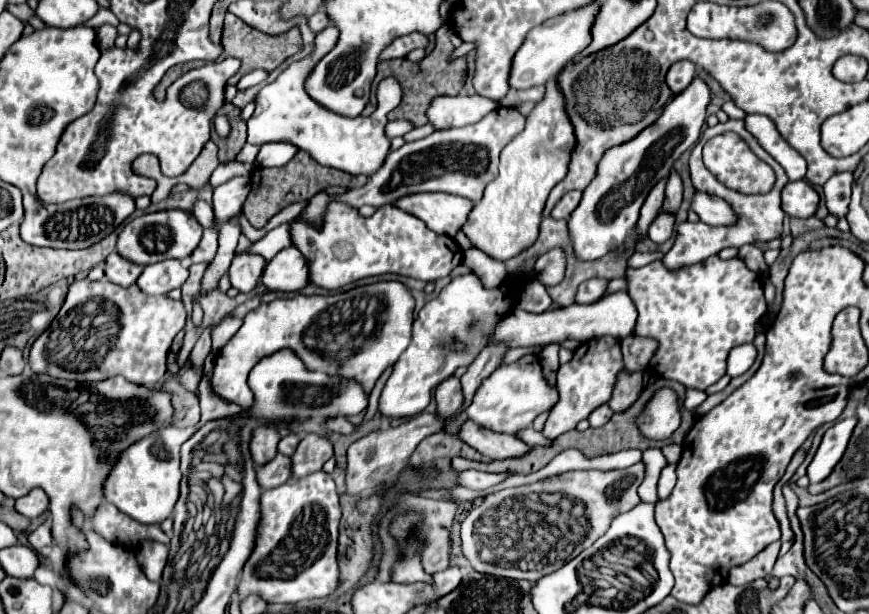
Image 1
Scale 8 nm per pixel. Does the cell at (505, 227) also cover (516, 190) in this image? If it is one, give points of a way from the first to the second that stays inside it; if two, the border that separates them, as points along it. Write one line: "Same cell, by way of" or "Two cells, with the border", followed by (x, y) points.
Same cell, by way of (507, 209)

